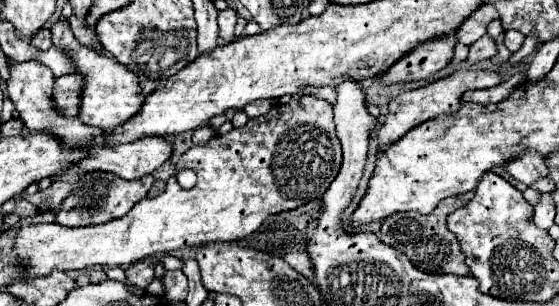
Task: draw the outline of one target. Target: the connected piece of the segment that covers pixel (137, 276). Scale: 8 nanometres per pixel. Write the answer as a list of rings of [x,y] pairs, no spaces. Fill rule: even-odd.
[[[152,260],[136,262],[126,270],[126,276],[128,276],[130,284],[134,284],[138,288],[148,288],[148,284],[154,280],[154,262]]]

